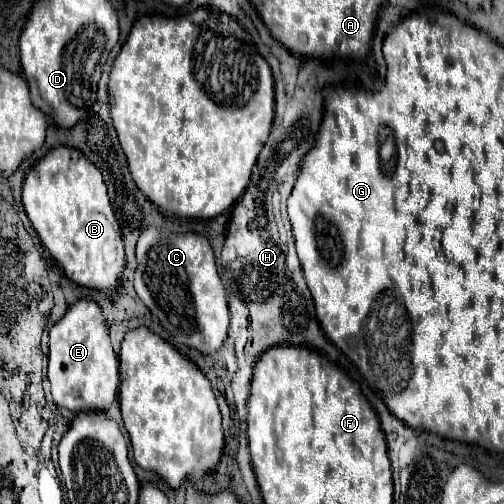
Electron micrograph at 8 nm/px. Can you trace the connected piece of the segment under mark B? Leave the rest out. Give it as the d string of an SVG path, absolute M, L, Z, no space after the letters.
M68 146L50 150L26 176L22 202L42 242L68 280L112 298L122 284L126 254L120 224L98 168Z

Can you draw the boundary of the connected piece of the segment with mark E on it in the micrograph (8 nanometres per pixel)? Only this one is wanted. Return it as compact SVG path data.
M78 300L68 308L64 318L50 328L48 378L52 384L54 402L72 412L104 412L116 400L120 384L118 358L114 356L108 326L98 304L90 300Z

